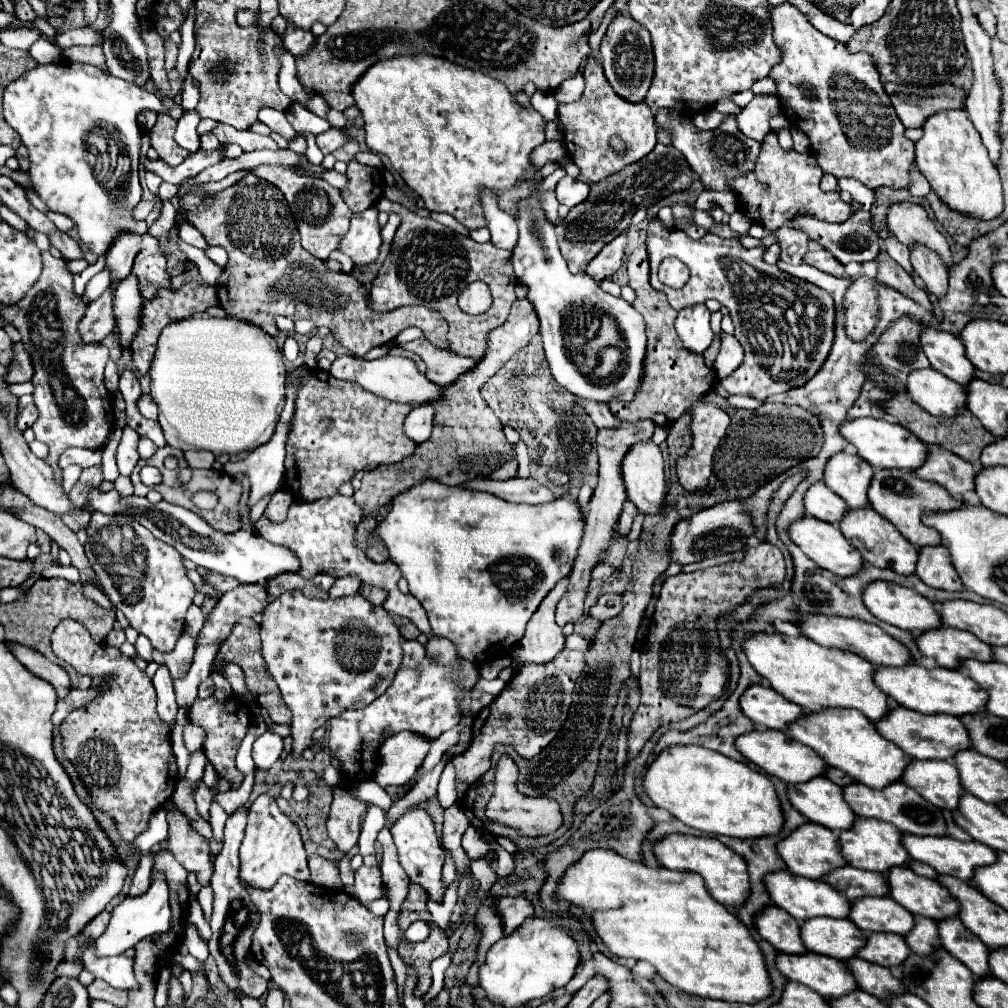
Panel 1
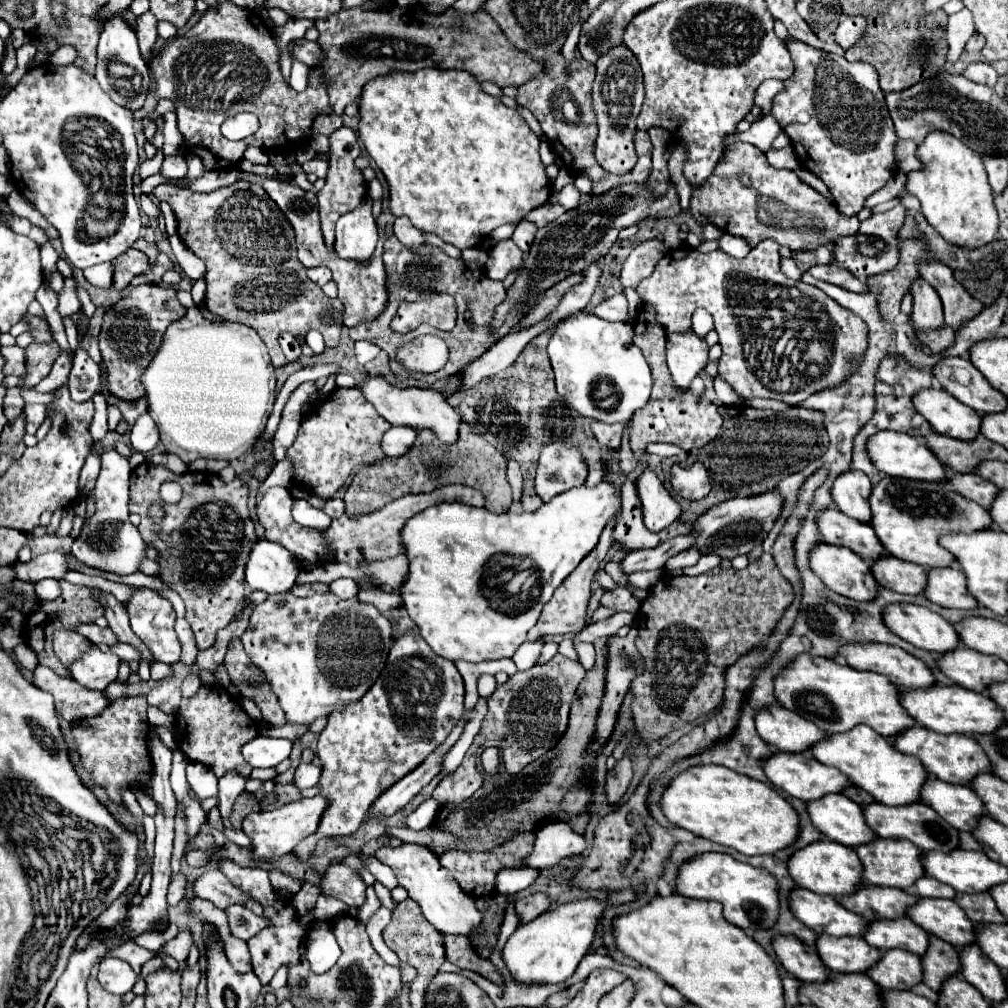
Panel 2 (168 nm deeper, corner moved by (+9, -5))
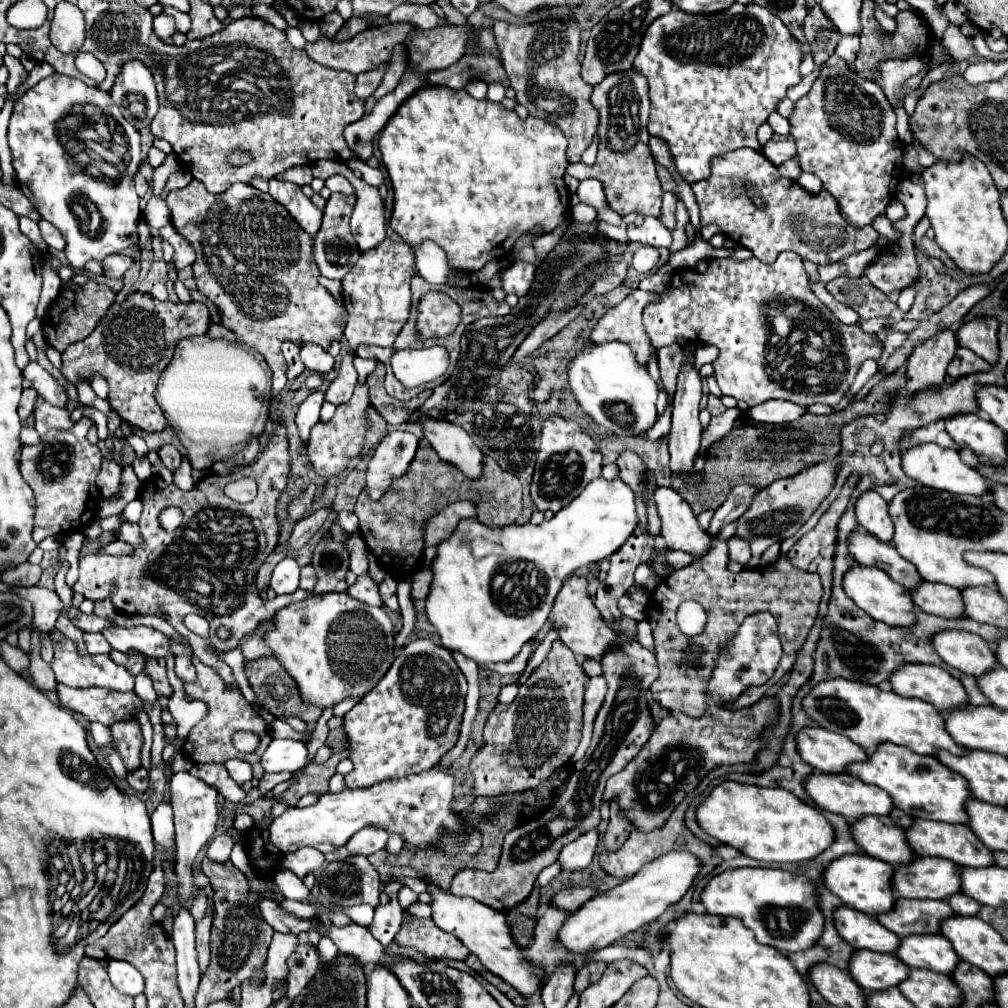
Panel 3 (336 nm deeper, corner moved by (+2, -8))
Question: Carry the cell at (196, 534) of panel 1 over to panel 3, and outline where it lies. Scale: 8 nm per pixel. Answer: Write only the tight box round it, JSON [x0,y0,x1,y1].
[271,558,299,594]

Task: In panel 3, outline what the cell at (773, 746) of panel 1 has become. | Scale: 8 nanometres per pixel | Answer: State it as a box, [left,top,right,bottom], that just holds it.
[805,772,893,822]

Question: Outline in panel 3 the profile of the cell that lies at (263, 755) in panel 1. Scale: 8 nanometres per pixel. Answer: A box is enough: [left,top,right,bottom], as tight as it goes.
[261,740,309,772]

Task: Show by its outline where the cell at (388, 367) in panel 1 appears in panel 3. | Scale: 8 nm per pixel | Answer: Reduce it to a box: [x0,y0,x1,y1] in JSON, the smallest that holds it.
[421,420,483,480]

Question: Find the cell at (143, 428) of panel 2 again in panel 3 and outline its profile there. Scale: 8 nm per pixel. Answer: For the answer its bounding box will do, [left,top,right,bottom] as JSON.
[159,444,183,472]

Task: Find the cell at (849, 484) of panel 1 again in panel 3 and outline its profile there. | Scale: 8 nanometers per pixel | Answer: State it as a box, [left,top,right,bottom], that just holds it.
[855,492,893,542]

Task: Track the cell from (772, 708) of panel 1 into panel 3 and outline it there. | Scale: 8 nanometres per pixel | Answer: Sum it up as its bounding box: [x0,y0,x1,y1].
[797,726,867,774]

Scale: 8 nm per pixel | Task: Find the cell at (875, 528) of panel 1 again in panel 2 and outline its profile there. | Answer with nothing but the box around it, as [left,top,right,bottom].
[870,553,926,593]

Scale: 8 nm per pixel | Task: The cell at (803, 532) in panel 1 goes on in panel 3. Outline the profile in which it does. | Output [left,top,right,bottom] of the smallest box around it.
[843,566,917,628]

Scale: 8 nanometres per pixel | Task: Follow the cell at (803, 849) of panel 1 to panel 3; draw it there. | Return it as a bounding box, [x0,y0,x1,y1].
[825,854,897,916]

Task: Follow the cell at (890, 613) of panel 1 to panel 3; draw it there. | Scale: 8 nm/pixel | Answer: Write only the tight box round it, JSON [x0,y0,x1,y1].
[933,632,997,678]

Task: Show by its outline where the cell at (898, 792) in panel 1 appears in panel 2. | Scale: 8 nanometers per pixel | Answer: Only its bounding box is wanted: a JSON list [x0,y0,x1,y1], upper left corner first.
[862,803,958,851]

